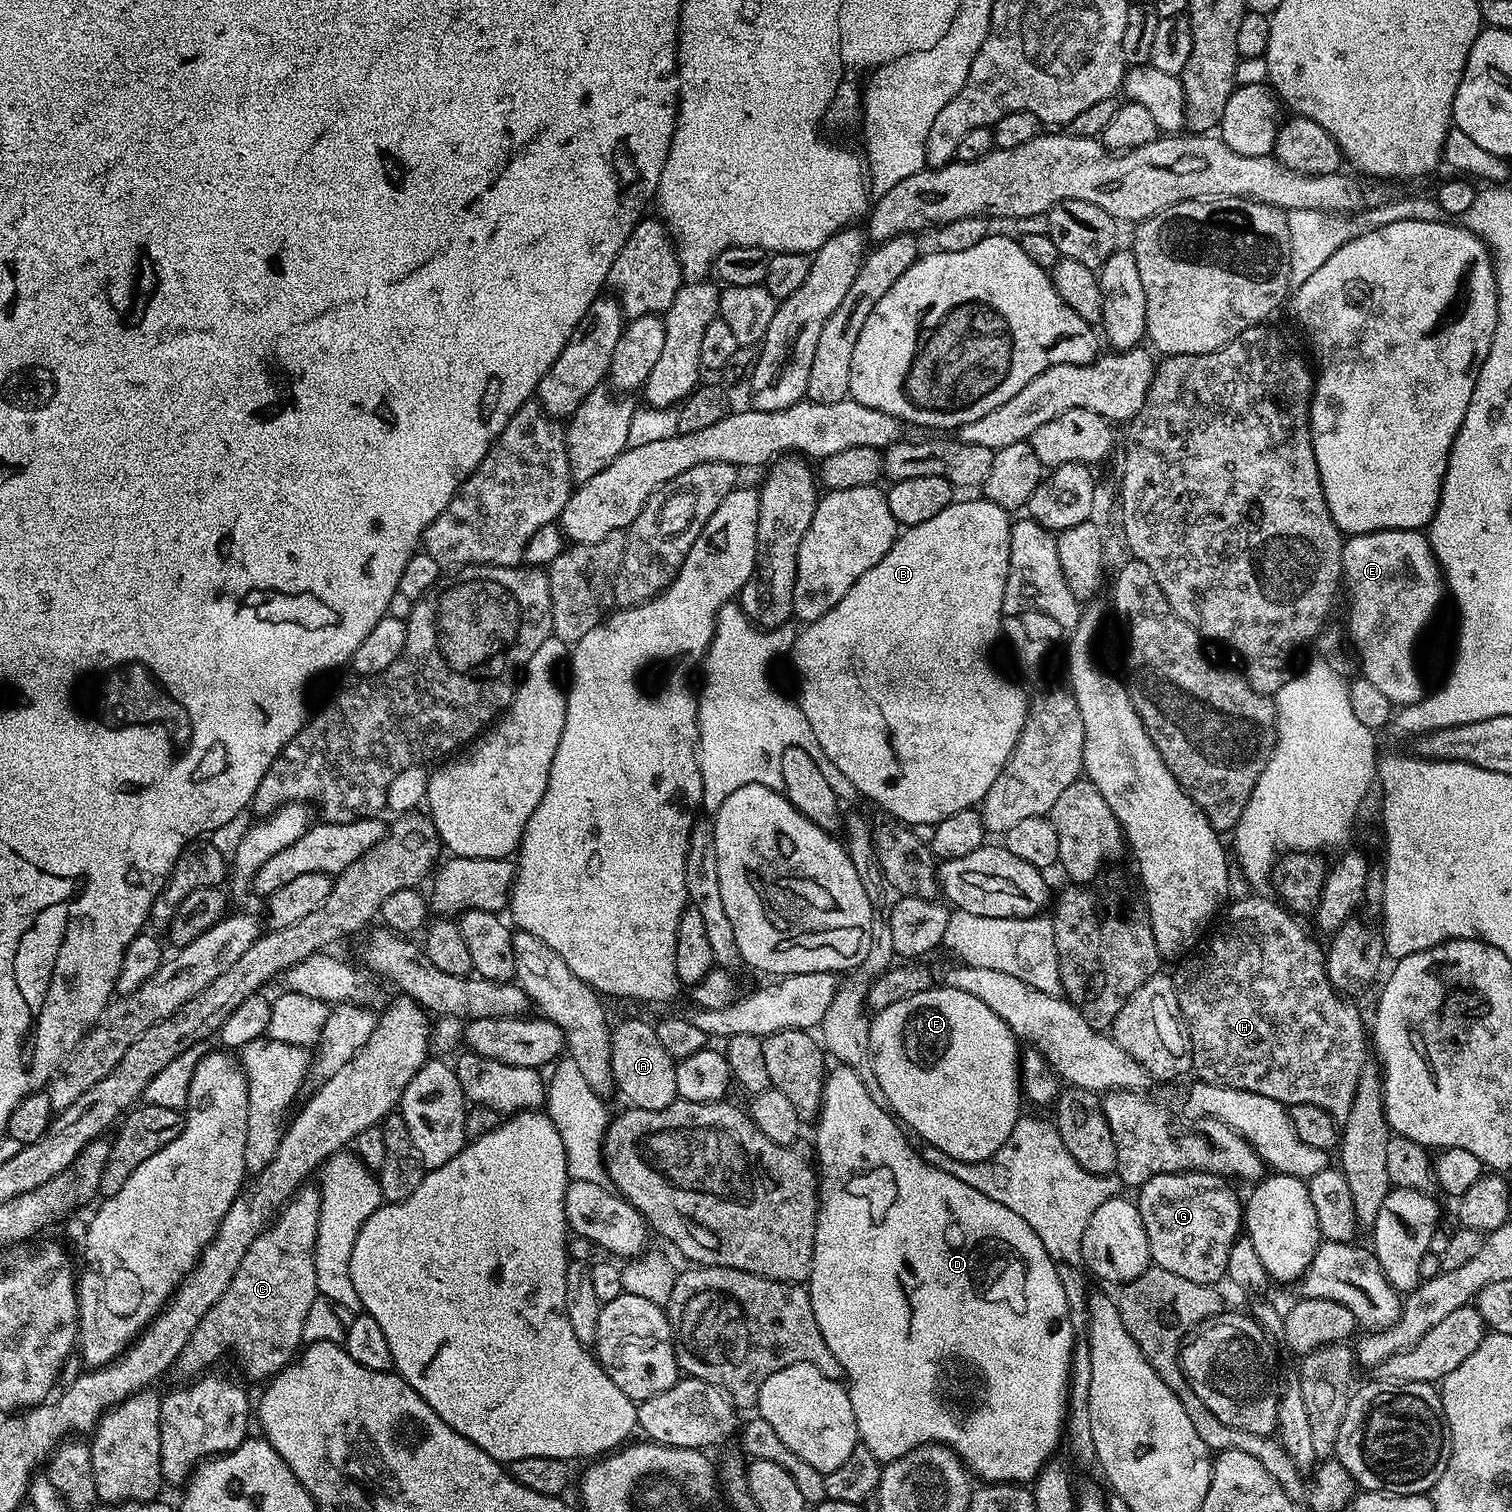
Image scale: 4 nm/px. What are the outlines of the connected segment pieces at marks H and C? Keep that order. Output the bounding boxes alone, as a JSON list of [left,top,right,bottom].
[[1174,894,1370,1122],[174,1187,320,1382]]

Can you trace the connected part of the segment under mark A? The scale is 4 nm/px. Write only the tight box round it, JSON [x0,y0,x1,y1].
[610,1020,678,1110]

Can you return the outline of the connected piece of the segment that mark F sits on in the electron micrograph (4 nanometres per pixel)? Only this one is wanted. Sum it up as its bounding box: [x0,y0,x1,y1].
[870,986,1022,1164]

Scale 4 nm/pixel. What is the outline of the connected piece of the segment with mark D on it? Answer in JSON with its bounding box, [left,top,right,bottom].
[806,1066,1076,1485]

